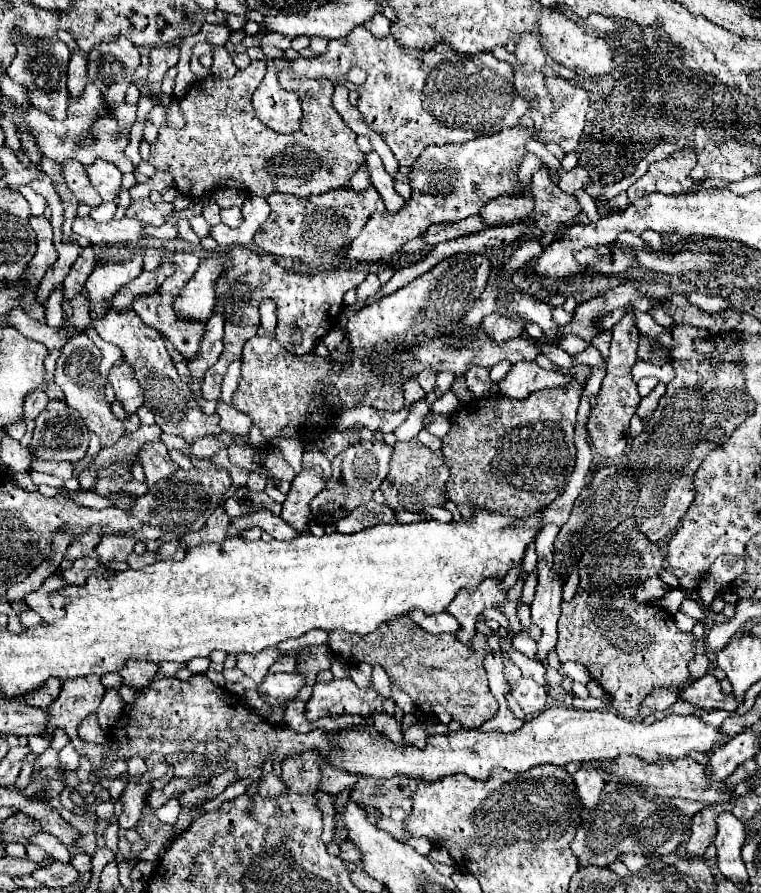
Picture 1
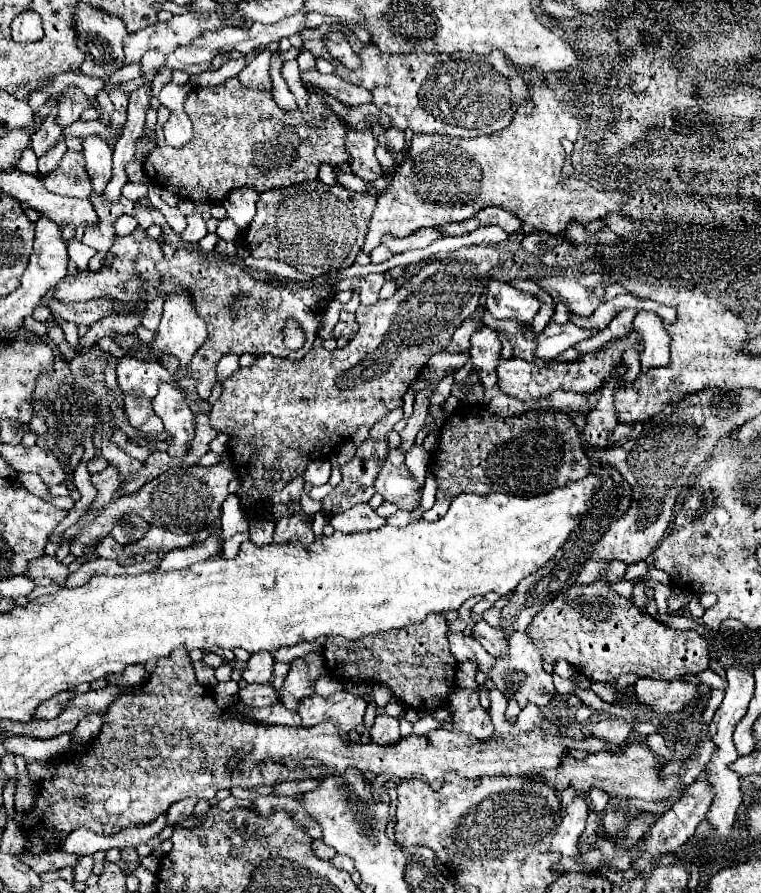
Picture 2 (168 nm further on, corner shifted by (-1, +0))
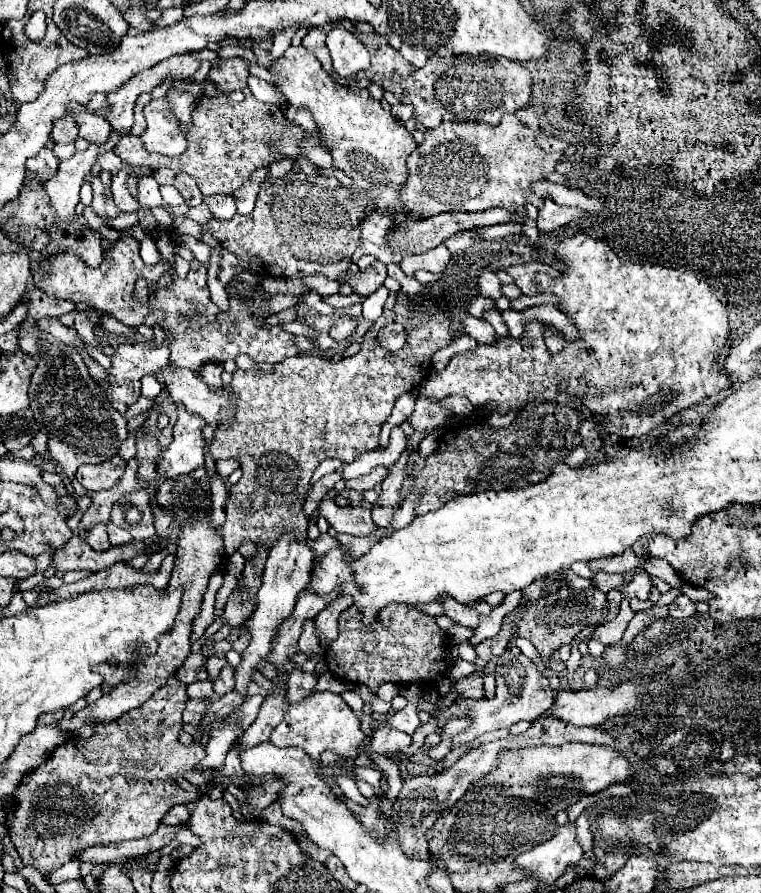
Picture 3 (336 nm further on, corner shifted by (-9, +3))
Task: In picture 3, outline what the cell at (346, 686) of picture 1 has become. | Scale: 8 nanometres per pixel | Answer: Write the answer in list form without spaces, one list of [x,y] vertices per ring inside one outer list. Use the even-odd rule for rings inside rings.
[[[313,692],[301,702],[291,704],[289,712],[285,712],[285,718],[271,732],[271,742],[275,746],[301,746],[313,760],[317,760],[327,750],[343,756],[345,760],[355,760],[363,738],[365,734],[359,730],[355,712],[343,702],[339,694],[333,692]]]

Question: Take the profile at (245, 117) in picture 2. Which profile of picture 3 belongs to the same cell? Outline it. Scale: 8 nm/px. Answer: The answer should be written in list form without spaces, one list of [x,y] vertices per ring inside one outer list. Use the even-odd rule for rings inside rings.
[[[219,58],[211,70],[209,80],[225,90],[241,90],[245,94],[243,102],[231,102],[225,96],[203,96],[197,104],[197,110],[193,112],[193,128],[189,130],[189,148],[177,156],[177,158],[165,158],[161,154],[147,152],[141,144],[139,136],[123,134],[113,152],[127,164],[147,166],[151,170],[159,170],[161,166],[169,166],[175,172],[187,172],[195,176],[199,190],[209,194],[225,194],[231,196],[245,180],[249,180],[249,174],[257,170],[263,164],[273,164],[277,158],[293,158],[297,160],[301,156],[297,148],[297,140],[305,136],[301,128],[297,128],[293,122],[289,122],[281,108],[273,104],[259,102],[247,88],[247,60],[243,58],[231,58],[223,60]],[[219,128],[221,128],[221,144],[219,144]]]

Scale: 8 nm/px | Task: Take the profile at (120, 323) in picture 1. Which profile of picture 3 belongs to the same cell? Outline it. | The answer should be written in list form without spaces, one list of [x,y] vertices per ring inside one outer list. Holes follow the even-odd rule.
[[[177,406],[177,412],[179,418],[173,426],[173,440],[167,448],[163,448],[157,462],[157,472],[169,480],[175,480],[177,476],[189,474],[191,470],[205,466],[205,420],[201,416],[189,414],[183,406]]]

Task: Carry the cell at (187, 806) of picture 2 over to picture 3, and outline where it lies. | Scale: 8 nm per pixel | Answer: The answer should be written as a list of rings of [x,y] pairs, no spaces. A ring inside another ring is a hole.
[[[173,806],[173,808],[161,818],[161,822],[163,822],[163,824],[169,824],[169,826],[177,826],[177,824],[181,824],[181,822],[185,822],[185,820],[189,820],[189,810],[187,810],[185,806]]]

